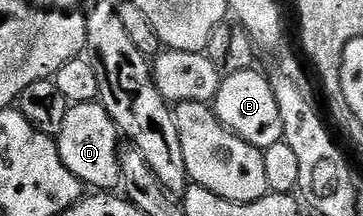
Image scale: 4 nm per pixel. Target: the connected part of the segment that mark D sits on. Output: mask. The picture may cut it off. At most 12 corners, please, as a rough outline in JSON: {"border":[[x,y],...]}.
{"border":[[98,101],[71,105],[56,140],[94,191],[121,186],[120,134]]}

